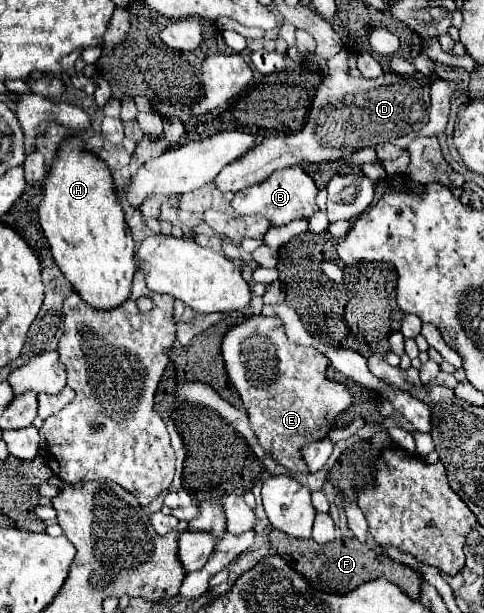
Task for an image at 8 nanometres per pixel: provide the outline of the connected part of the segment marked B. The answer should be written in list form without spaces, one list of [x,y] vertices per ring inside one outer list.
[[[295,164],[291,168],[273,172],[265,182],[251,186],[249,190],[239,190],[231,204],[237,214],[261,214],[271,222],[271,226],[285,226],[301,216],[311,218],[319,210],[319,206],[315,202],[317,192],[319,192],[319,188],[315,186],[313,178],[301,166]]]

